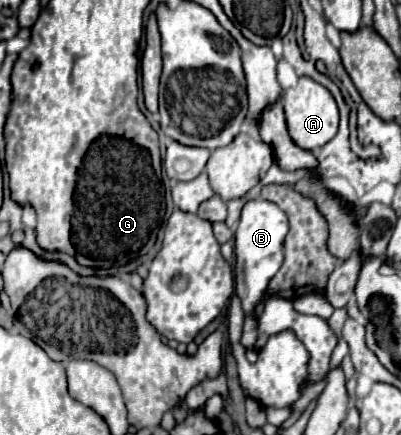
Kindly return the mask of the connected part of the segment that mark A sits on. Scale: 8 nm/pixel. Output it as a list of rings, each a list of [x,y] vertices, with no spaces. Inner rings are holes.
[[[301,77],[295,87],[287,89],[285,95],[281,97],[281,103],[285,107],[289,135],[297,147],[301,147],[305,151],[313,151],[317,147],[323,147],[327,141],[331,141],[335,137],[337,125],[339,125],[337,103],[335,103],[333,95],[323,85],[313,81],[311,77]]]

